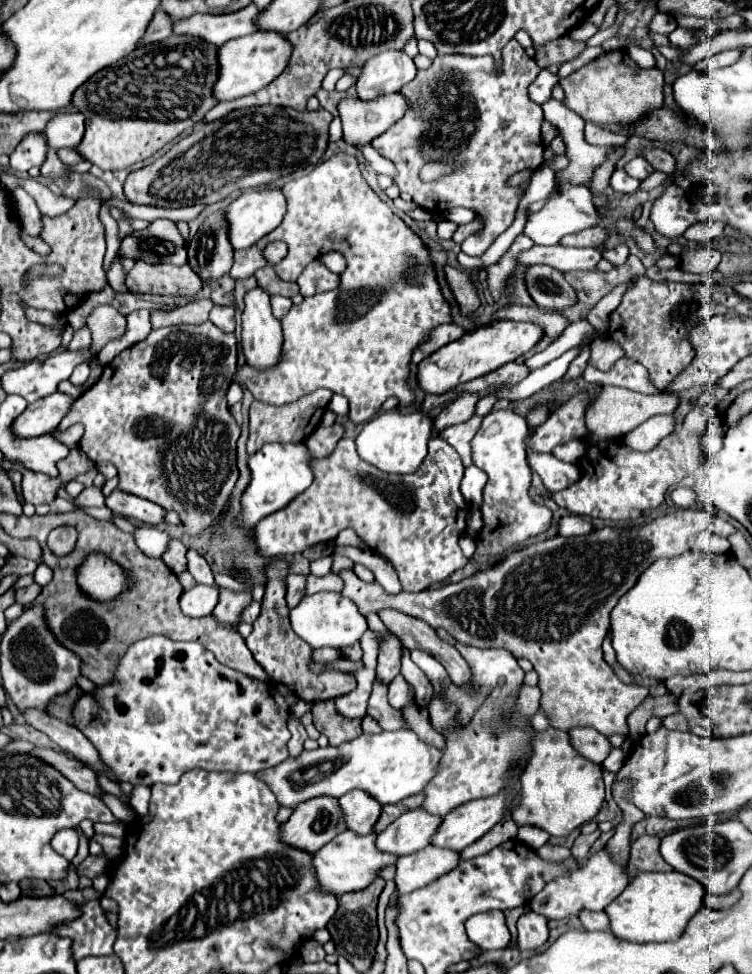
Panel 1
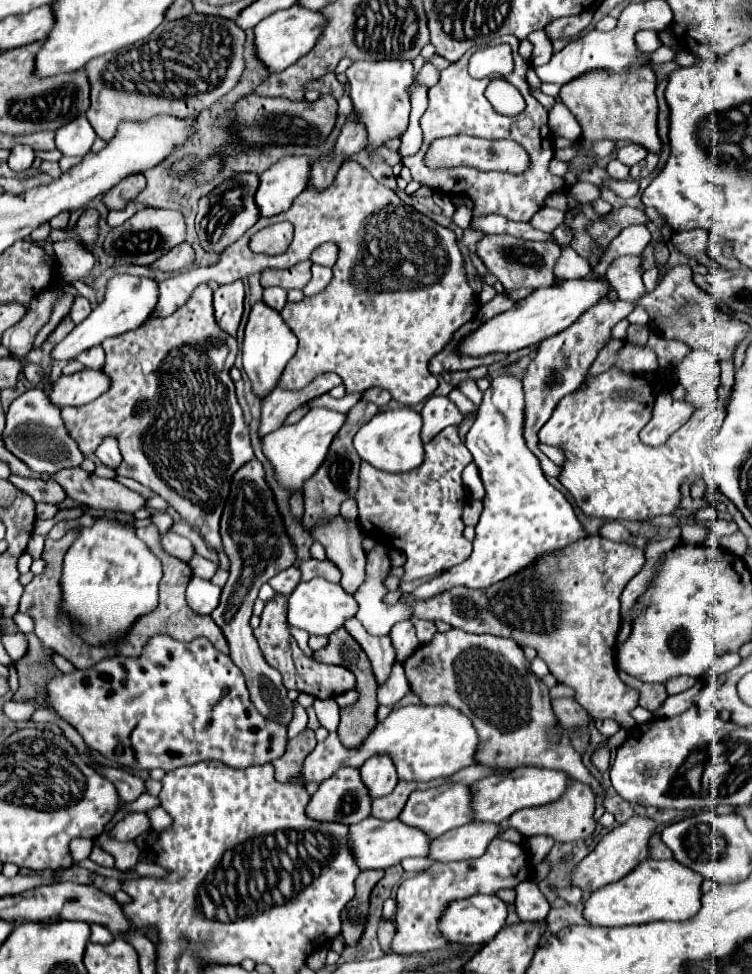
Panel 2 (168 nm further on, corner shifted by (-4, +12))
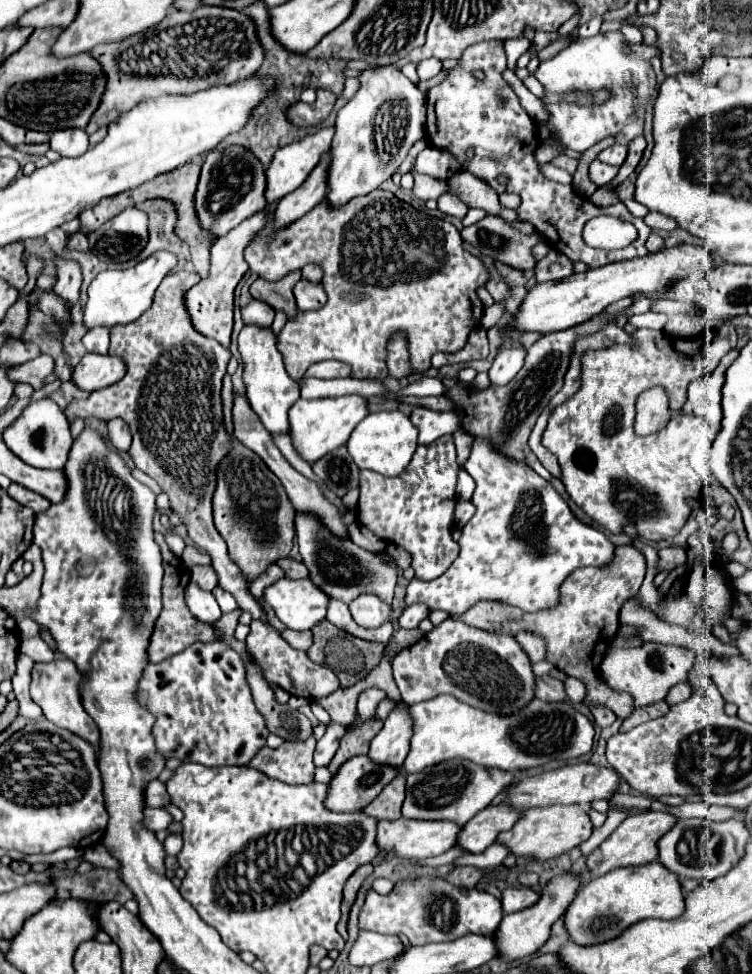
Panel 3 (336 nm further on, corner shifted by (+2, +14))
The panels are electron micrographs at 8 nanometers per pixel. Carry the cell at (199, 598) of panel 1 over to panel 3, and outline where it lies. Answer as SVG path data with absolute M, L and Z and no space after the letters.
M194 582L188 584L184 598L186 598L186 606L192 612L192 616L202 620L202 622L214 622L222 614L222 610L220 610L216 598L212 596L212 592L198 588L198 584L194 584Z

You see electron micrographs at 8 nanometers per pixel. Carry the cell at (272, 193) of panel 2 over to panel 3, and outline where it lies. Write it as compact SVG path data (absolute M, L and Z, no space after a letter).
M322 128L318 130L316 134L312 136L306 136L298 142L292 142L288 146L284 146L282 150L278 150L270 162L270 166L266 168L266 204L274 204L278 202L280 198L284 198L286 194L294 192L304 180L306 176L312 172L312 168L318 164L320 156L330 148L330 142L332 142L332 136L334 136L334 128Z

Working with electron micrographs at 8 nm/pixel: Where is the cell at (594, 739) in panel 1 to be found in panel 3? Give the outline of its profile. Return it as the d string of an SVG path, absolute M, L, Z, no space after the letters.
M538 676L536 678L536 698L544 702L564 702L566 692L560 680L554 680L550 676Z

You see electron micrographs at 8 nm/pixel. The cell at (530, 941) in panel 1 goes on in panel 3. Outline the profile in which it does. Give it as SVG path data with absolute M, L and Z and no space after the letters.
M506 888L502 892L502 910L504 914L512 914L512 912L520 912L524 908L534 906L534 902L538 902L540 896L530 890L530 888Z

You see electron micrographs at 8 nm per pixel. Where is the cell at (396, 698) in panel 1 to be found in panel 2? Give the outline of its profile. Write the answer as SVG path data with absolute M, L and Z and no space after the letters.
M396 664L384 684L378 686L378 704L394 706L410 690L402 664Z

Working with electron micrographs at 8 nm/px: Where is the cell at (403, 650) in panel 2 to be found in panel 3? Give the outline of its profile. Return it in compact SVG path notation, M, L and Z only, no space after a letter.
M408 606L402 616L398 618L398 626L404 628L404 630L412 630L412 628L418 628L418 622L428 618L428 606Z

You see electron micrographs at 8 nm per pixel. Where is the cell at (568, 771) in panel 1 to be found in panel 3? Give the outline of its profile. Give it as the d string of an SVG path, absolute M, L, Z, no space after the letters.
M548 806L524 810L520 820L508 832L500 832L498 840L510 848L514 856L536 856L538 860L556 858L574 846L580 846L592 834L592 822L588 814L578 806Z

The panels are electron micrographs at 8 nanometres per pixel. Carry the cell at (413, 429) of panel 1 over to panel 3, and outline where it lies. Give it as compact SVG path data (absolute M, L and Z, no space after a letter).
M400 410L374 412L374 414L368 414L354 428L346 446L348 446L348 452L358 468L374 470L384 476L398 476L408 466L408 462L418 446L416 434L418 434L416 426L410 422L410 418L404 412L400 412Z

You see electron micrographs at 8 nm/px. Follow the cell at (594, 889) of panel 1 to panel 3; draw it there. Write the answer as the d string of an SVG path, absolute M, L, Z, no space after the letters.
M638 812L638 814L630 814L616 830L614 834L610 834L610 838L606 838L592 854L586 856L586 866L590 876L602 876L614 868L624 868L624 866L640 866L640 864L648 864L652 860L658 858L658 838L662 834L666 834L666 830L670 830L670 826L674 826L674 816L666 814L666 812Z

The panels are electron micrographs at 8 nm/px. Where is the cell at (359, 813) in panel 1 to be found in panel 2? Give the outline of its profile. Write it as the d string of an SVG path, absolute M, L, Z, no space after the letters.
M370 756L362 768L362 780L370 790L372 798L378 796L386 796L394 790L394 786L398 784L398 776L396 776L396 766L392 764L390 756Z

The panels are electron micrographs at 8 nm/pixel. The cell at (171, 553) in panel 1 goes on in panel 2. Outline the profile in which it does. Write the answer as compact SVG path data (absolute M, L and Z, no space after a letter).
M196 554L196 556L190 560L190 568L192 568L194 576L204 578L204 580L212 580L212 576L214 576L216 570L218 570L218 564L202 558L200 554Z

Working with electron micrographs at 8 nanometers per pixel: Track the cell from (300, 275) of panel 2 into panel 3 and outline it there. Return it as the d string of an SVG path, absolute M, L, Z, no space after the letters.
M294 270L290 274L286 274L282 280L278 282L270 282L270 280L264 280L264 278L258 278L254 280L254 284L250 286L250 294L254 298L260 298L264 302L268 302L272 308L276 310L286 310L288 318L294 316L296 312L296 300L294 300L294 294L292 294L292 288L294 284L302 278L302 272L300 270Z

